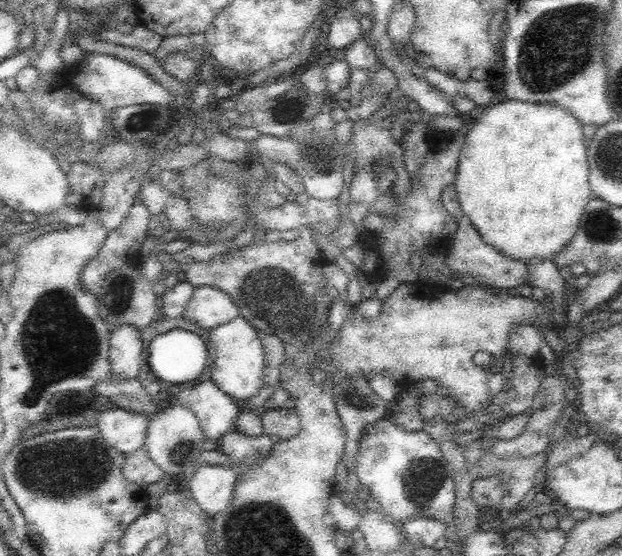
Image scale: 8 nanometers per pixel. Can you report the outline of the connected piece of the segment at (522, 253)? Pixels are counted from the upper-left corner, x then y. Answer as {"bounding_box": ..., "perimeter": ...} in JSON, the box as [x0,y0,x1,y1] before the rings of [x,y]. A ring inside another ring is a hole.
{"bounding_box":[454,99,592,263],"perimeter":[[[508,99],[507,101],[499,101],[487,106],[483,110],[476,122],[466,128],[466,140],[459,154],[458,172],[455,179],[454,187],[458,193],[460,208],[462,212],[471,220],[473,227],[479,232],[481,239],[487,245],[493,247],[497,251],[505,254],[507,257],[518,259],[523,263],[531,261],[531,259],[551,259],[559,251],[563,251],[571,239],[575,237],[575,233],[579,227],[580,219],[585,213],[585,209],[592,197],[589,179],[589,159],[586,152],[586,142],[582,130],[582,123],[575,119],[574,115],[567,113],[565,109],[561,109],[560,105],[555,105],[552,102],[537,102],[529,103],[527,101],[517,101]]]}

